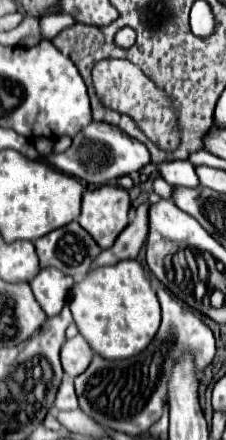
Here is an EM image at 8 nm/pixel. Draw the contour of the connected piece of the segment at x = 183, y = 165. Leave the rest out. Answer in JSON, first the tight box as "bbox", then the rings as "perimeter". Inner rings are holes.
{"bbox":[140,160,199,188],"perimeter":[[[179,160],[179,162],[165,162],[165,164],[147,164],[140,170],[141,174],[151,176],[153,172],[161,172],[161,178],[165,178],[173,186],[183,186],[183,188],[197,188],[199,178],[195,174],[195,166],[189,160]]]}

